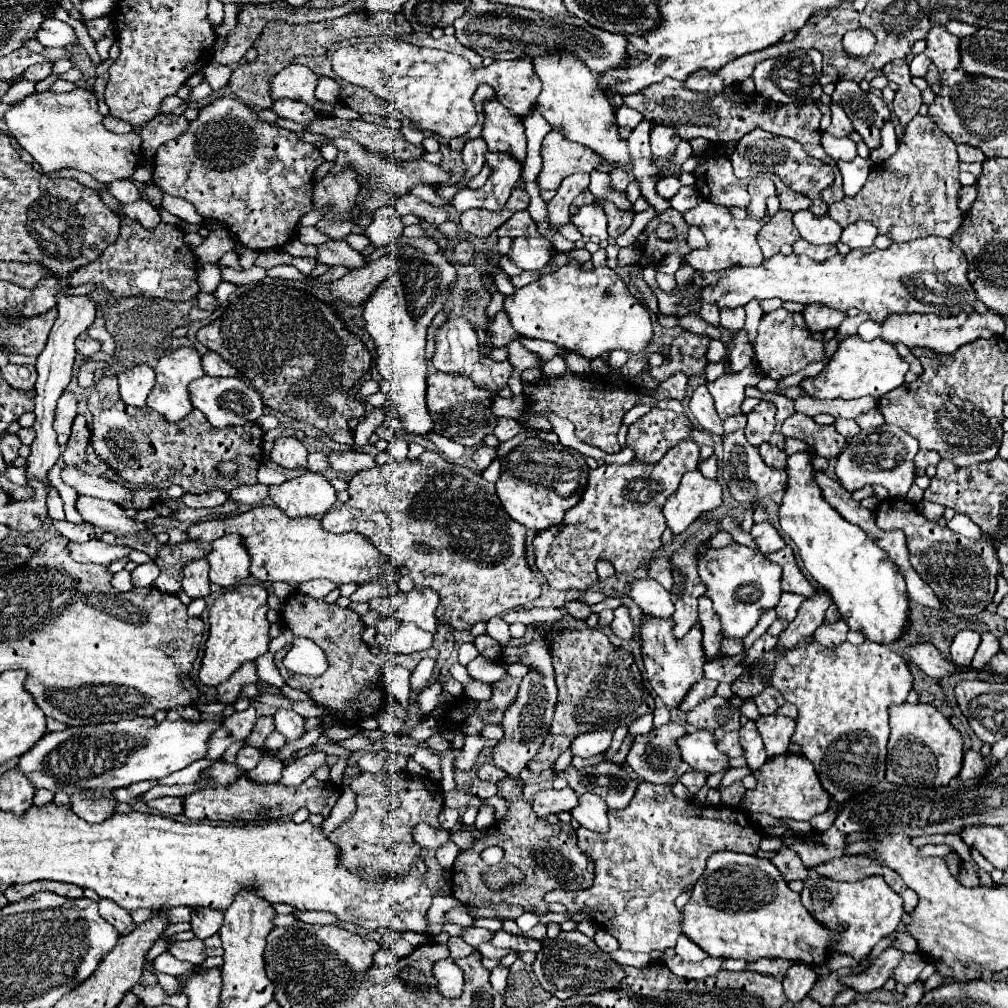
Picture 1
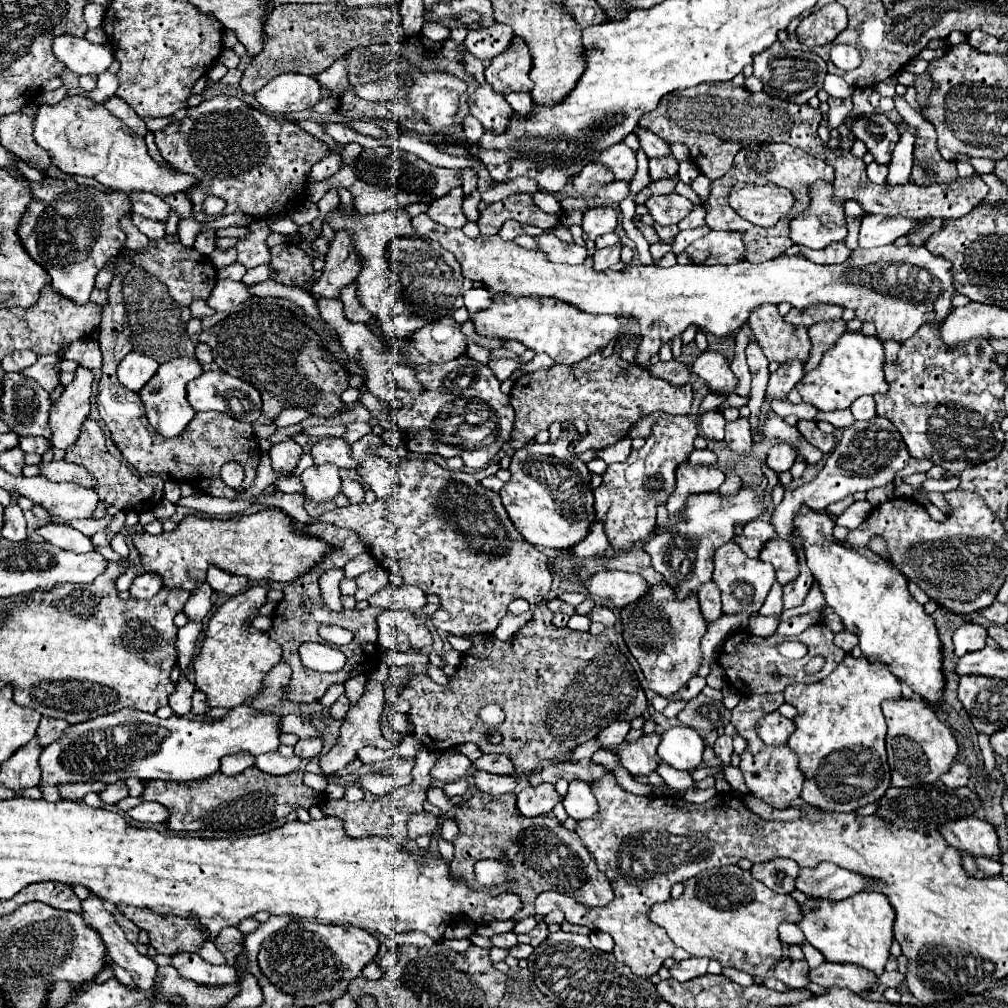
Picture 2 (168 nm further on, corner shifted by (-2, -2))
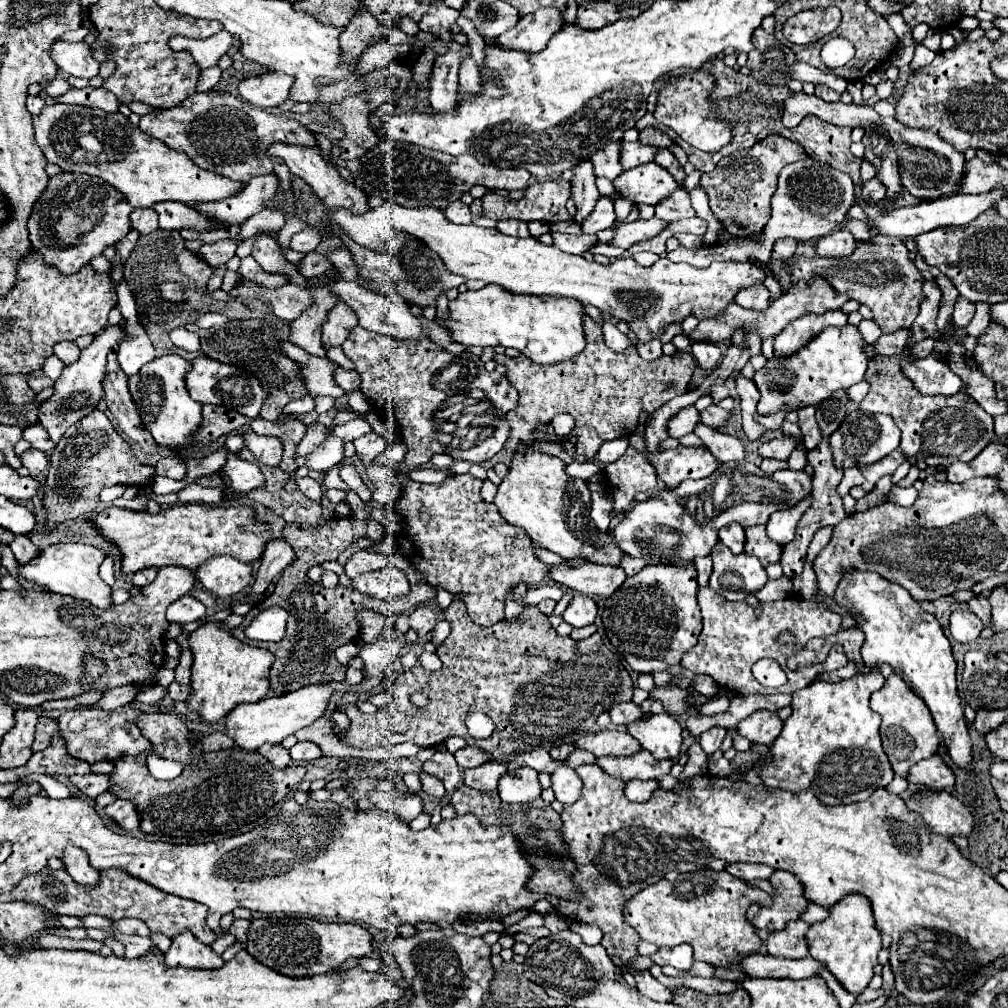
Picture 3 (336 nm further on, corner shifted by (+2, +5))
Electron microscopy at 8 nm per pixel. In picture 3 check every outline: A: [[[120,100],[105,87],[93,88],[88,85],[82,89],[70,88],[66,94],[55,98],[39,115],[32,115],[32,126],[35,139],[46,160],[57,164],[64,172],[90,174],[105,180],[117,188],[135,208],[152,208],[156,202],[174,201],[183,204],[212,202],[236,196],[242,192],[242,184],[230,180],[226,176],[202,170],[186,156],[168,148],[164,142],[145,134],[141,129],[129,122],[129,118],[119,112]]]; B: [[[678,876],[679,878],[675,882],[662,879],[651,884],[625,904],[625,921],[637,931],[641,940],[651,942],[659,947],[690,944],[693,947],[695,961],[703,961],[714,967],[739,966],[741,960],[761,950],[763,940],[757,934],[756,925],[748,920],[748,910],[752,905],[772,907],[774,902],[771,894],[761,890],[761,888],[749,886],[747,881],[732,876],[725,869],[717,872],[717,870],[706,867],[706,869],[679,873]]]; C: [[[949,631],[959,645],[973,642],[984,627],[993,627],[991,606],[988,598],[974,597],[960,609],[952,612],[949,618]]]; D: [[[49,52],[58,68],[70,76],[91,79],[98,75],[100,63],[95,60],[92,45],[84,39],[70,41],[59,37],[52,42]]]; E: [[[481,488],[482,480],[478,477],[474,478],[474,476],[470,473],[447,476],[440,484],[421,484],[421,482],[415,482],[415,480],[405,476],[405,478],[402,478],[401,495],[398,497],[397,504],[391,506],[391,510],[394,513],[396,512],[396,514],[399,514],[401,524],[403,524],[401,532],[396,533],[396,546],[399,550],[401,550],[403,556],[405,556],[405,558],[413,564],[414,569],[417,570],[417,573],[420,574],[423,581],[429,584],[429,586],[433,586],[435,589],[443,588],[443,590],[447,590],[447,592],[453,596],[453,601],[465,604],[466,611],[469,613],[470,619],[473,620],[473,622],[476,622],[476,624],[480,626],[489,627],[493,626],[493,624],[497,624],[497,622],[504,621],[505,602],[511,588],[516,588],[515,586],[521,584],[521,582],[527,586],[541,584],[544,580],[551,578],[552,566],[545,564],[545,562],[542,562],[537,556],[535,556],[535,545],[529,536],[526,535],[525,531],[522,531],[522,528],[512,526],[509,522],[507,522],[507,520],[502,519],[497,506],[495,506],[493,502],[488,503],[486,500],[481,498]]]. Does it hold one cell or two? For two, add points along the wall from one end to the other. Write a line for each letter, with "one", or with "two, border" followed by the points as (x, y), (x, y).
A: two, border (53, 99), (66, 103), (97, 107), (107, 112), (118, 112)
B: one
C: two, border (963, 605), (974, 615), (984, 626)
D: one
E: one

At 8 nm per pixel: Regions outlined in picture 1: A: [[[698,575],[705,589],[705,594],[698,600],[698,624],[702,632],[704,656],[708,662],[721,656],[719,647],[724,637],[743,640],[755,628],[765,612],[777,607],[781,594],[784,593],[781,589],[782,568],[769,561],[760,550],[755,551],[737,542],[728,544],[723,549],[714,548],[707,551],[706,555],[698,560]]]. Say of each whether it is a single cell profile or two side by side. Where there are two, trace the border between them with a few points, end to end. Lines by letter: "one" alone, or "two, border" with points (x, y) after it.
A: two, border (704, 595), (711, 601), (712, 609), (719, 619), (720, 632), (723, 638)

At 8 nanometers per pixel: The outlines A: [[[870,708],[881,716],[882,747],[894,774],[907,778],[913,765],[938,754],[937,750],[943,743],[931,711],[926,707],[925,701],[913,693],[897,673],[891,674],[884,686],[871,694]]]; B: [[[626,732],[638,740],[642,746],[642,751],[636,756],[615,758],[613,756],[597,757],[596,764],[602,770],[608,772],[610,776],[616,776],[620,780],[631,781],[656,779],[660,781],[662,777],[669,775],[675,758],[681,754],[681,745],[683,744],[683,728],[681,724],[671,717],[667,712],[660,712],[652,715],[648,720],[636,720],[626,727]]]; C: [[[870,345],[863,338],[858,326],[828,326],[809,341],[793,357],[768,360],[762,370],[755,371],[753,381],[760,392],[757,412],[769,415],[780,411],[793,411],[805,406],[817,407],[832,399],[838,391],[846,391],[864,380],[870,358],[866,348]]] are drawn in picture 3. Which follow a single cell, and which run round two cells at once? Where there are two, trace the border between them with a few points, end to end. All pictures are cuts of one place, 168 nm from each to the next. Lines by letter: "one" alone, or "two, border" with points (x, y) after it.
A: one
B: two, border (642, 749), (647, 750), (656, 759), (668, 758), (672, 760)
C: one

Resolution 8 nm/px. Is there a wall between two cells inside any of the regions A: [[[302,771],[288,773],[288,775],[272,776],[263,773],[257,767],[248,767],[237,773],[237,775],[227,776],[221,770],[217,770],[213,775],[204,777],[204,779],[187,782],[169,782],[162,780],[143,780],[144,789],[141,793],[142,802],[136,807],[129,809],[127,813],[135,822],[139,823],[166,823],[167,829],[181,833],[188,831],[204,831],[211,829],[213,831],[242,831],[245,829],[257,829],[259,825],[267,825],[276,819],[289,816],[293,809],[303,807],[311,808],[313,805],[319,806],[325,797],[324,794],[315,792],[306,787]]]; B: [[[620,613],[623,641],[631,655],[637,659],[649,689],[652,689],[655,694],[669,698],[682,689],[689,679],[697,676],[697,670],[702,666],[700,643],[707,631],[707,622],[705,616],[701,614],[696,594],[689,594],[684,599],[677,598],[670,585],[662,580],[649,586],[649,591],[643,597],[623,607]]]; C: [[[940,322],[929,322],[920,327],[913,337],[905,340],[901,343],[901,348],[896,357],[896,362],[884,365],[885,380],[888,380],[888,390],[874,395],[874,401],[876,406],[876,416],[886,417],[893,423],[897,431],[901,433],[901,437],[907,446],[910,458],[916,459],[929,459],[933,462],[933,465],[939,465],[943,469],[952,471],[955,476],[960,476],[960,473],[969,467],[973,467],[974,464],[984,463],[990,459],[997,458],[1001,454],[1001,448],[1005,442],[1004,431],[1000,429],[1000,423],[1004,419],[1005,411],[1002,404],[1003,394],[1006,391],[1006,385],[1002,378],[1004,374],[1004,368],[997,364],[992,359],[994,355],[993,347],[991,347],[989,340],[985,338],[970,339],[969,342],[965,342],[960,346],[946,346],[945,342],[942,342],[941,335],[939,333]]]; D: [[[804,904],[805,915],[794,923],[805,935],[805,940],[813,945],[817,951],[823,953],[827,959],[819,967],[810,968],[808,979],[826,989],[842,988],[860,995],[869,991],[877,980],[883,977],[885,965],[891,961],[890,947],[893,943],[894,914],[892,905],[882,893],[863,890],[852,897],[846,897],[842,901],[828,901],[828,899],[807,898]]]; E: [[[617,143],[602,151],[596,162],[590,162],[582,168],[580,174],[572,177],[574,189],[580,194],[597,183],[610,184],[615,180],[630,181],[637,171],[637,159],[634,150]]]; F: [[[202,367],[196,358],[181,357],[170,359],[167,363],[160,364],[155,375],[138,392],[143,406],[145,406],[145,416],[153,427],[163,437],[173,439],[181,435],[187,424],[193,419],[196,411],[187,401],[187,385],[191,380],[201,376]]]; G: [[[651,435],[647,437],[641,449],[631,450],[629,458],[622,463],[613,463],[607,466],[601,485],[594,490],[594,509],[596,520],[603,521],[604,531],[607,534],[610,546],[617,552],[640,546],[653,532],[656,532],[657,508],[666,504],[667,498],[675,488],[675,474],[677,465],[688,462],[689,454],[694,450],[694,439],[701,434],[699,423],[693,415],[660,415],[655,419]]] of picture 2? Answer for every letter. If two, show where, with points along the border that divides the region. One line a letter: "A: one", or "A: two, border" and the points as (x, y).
A: two, border (142, 802), (158, 802), (168, 812), (166, 822)
B: one
C: one
D: two, border (826, 961), (850, 963), (860, 966), (869, 970), (878, 979)
E: two, border (596, 162), (603, 163), (616, 179)
F: one
G: one

